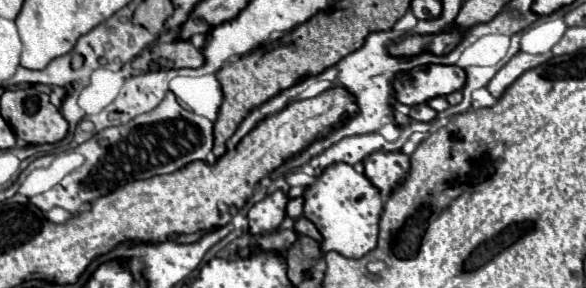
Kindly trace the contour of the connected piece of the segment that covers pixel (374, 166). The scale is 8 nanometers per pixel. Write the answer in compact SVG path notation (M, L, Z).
M376 151L364 161L364 175L380 191L382 197L388 197L396 187L400 187L408 171L410 163L402 151Z

